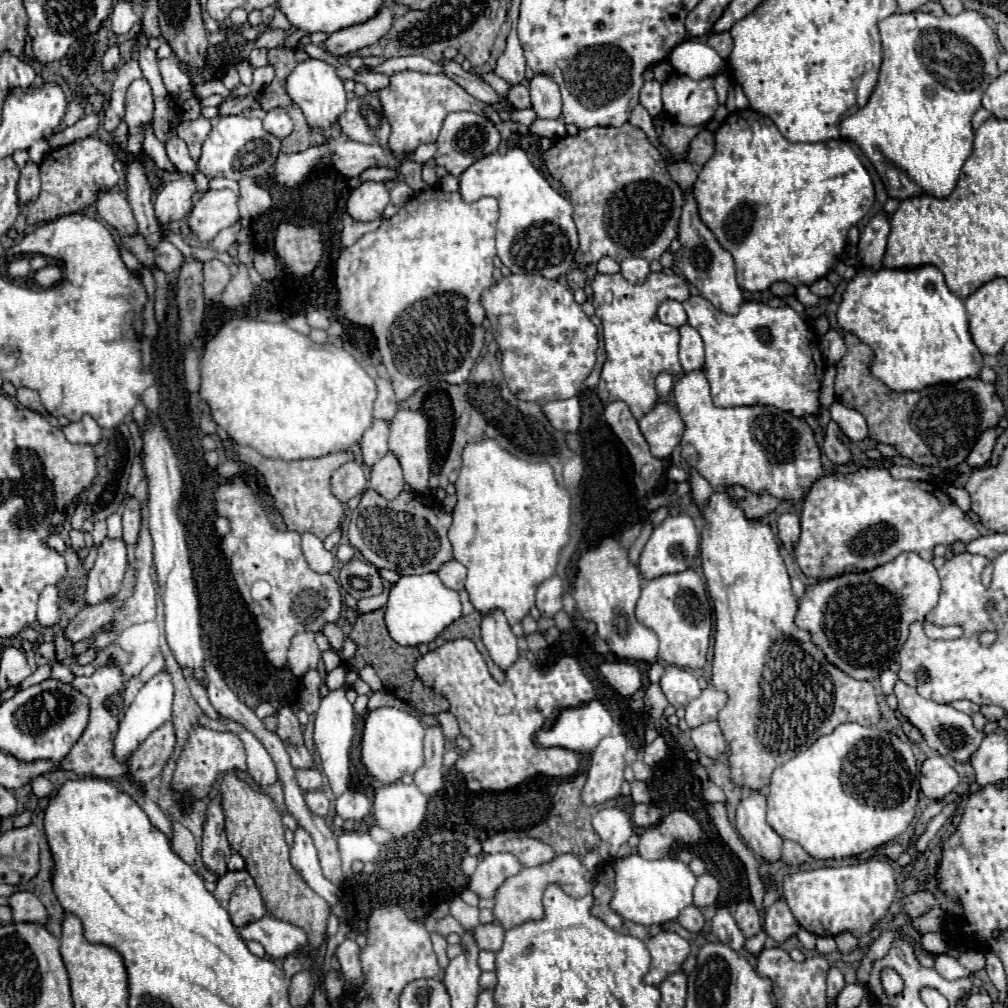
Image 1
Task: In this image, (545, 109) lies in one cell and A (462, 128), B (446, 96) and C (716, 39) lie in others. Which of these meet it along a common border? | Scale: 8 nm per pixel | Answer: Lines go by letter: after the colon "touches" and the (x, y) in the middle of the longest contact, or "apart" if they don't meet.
A: apart
B: apart
C: apart

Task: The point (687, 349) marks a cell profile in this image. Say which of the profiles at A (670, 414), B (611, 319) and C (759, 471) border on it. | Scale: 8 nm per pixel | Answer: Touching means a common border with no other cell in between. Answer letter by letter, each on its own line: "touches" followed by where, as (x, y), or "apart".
A: apart
B: touches (678, 350)
C: touches (694, 370)

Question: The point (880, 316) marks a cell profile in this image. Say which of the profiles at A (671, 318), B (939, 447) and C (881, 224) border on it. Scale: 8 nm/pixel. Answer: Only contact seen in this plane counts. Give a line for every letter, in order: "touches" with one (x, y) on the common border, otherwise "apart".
A: apart
B: touches (885, 383)
C: touches (870, 266)

